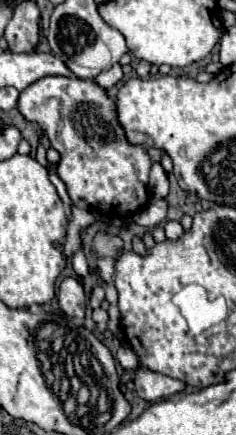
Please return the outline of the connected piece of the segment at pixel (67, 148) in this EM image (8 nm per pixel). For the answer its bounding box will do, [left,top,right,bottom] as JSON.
[18,76,152,218]

